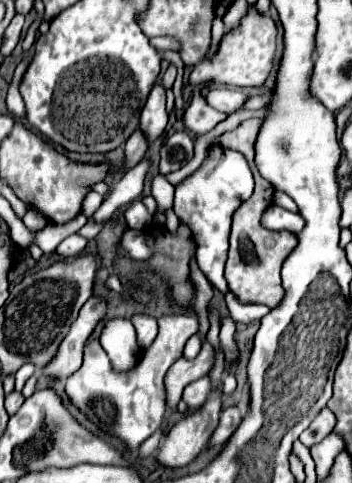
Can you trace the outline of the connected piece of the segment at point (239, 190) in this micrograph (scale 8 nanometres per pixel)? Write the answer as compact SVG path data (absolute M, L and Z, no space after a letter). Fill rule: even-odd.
M212 147L208 151L206 161L182 183L176 185L176 197L174 197L174 213L178 219L192 229L194 241L196 241L196 257L198 267L208 277L208 281L222 293L228 293L228 283L224 279L226 253L228 253L228 235L230 235L230 219L232 213L238 209L246 197L250 197L254 191L254 179L252 171L238 151L224 151Z

